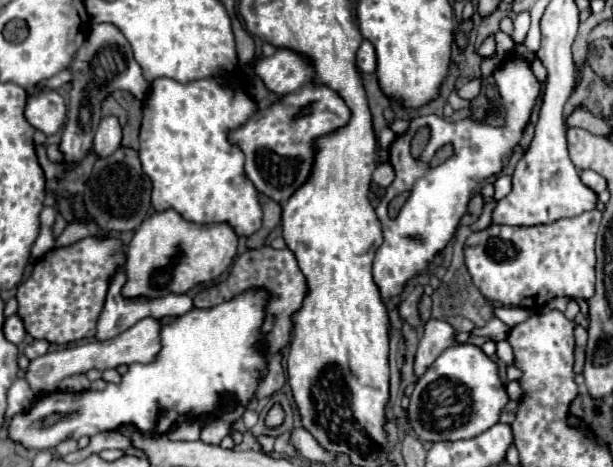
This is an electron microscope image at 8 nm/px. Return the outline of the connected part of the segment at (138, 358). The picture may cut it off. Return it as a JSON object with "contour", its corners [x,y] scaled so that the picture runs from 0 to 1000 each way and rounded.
{"contour":[[[233,681],[227,685],[220,698],[214,698],[210,707],[204,707],[201,715],[171,728],[171,732],[142,732],[142,737],[129,737],[119,745],[103,745],[103,749],[90,749],[90,754],[77,754],[57,771],[51,771],[47,792],[41,801],[41,814],[47,818],[51,835],[67,848],[67,844],[80,844],[90,839],[96,818],[109,805],[119,801],[135,801],[145,797],[148,788],[158,792],[175,792],[175,788],[191,788],[197,779],[243,779],[250,775],[263,754],[263,694],[256,681]]]}

